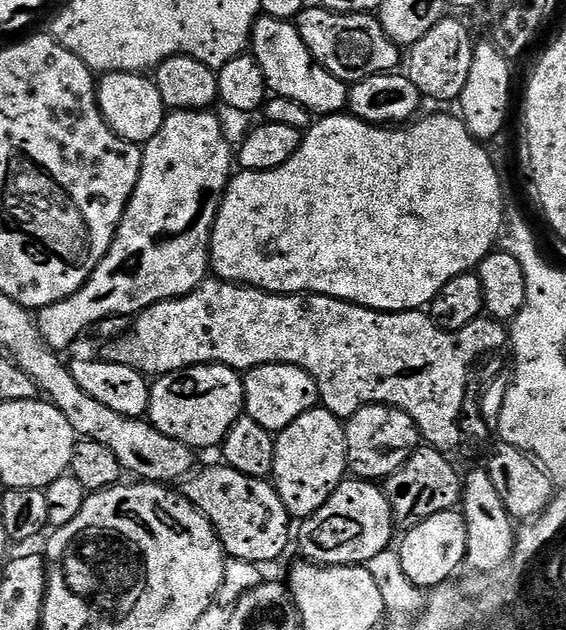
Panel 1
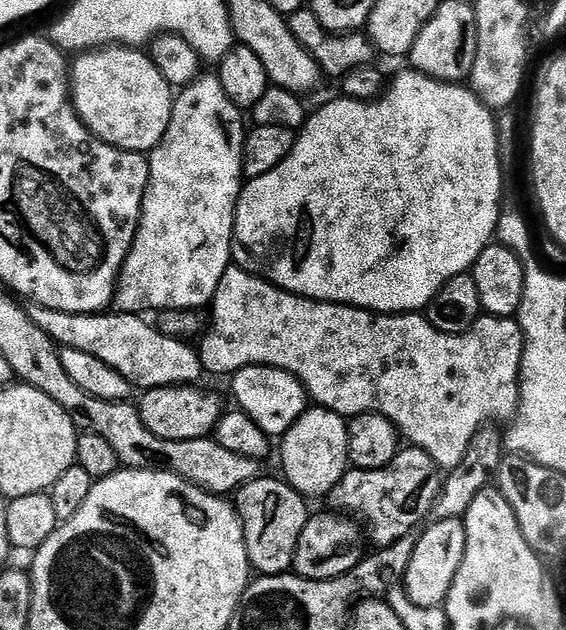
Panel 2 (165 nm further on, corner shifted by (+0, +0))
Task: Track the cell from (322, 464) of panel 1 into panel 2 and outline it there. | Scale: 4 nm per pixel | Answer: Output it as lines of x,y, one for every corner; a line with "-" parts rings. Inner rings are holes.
309,407
298,418
298,422
294,422
294,426
290,426
290,430
279,441
278,452
279,448
280,464
284,467
282,476
288,485
305,498
313,498
312,496
327,497
328,492
334,490
334,486
338,486
338,482
350,468
348,462
348,420
328,408

